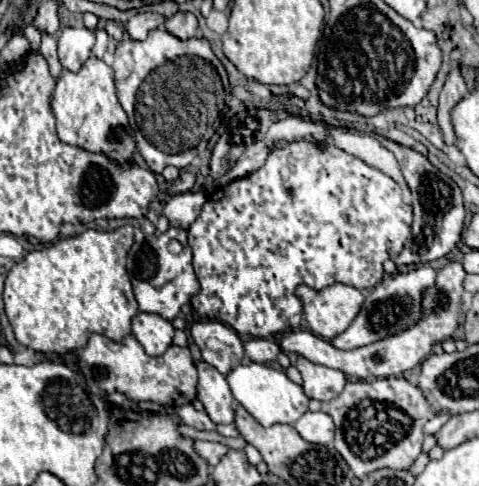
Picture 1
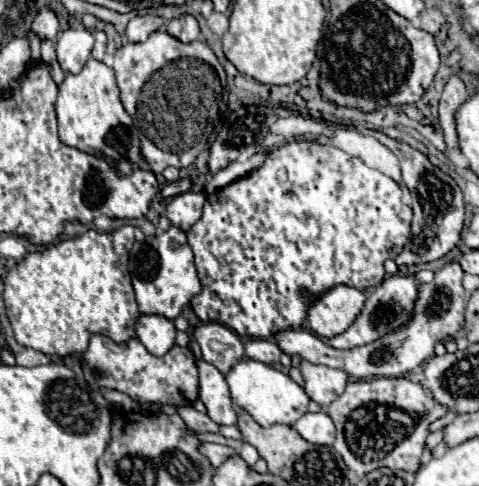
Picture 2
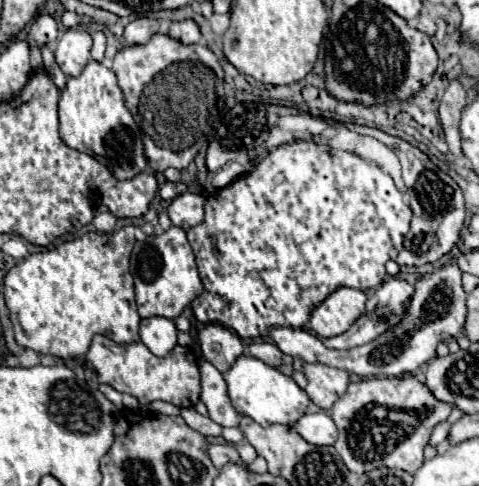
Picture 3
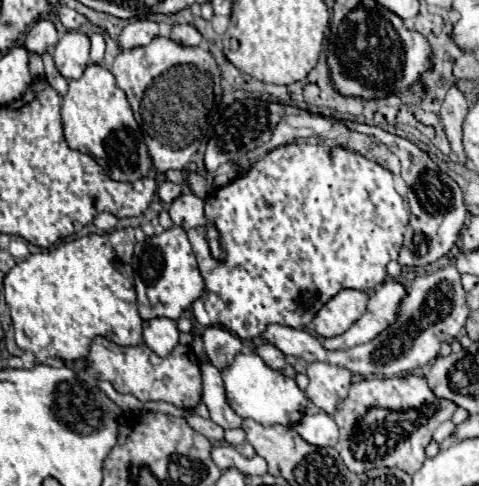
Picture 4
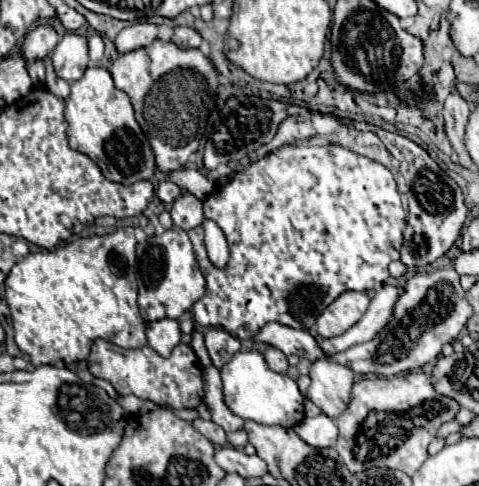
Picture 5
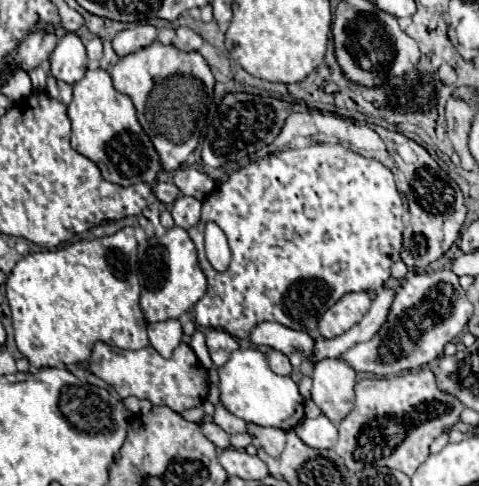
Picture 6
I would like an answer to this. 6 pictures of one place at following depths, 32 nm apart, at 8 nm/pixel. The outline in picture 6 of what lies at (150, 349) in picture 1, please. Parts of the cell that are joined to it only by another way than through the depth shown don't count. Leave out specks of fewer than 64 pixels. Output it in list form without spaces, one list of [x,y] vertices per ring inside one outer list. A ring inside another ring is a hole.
[[[166,320],[166,322],[150,324],[148,338],[150,338],[152,348],[156,348],[164,358],[168,358],[172,356],[172,352],[182,340],[182,324],[180,320]]]

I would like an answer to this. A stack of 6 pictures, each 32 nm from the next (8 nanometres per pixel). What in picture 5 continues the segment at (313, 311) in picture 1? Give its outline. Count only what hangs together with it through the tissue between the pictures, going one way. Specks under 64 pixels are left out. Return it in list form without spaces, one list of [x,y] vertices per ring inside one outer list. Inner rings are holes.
[[[344,292],[318,316],[318,334],[322,338],[334,338],[344,334],[352,324],[360,320],[360,316],[364,316],[368,304],[370,296],[366,296],[366,292]]]

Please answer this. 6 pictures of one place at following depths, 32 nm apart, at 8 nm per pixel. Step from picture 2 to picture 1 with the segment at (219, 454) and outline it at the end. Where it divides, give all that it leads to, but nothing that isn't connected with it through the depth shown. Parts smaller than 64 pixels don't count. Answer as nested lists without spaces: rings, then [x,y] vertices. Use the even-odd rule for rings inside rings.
[[[196,440],[194,448],[202,458],[208,460],[210,466],[216,466],[220,462],[220,456],[224,456],[224,452],[228,452],[228,446],[218,444],[218,442],[200,442],[200,440]]]

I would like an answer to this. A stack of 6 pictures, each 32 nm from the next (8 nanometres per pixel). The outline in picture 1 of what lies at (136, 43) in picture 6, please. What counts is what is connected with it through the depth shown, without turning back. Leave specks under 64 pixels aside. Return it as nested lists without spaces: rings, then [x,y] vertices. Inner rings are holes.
[[[144,12],[144,14],[136,14],[134,18],[130,18],[130,22],[126,24],[126,32],[132,40],[146,40],[150,30],[156,30],[164,24],[164,16],[160,14],[152,14],[152,12]]]

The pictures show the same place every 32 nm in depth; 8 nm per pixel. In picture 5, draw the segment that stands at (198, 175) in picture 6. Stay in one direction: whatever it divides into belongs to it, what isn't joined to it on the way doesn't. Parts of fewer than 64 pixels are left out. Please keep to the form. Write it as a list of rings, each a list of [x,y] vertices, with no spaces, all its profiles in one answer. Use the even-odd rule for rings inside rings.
[[[180,168],[180,170],[174,170],[168,176],[174,184],[178,184],[184,192],[196,196],[198,200],[204,200],[216,186],[210,178],[206,178],[202,172],[194,170],[194,168]]]

